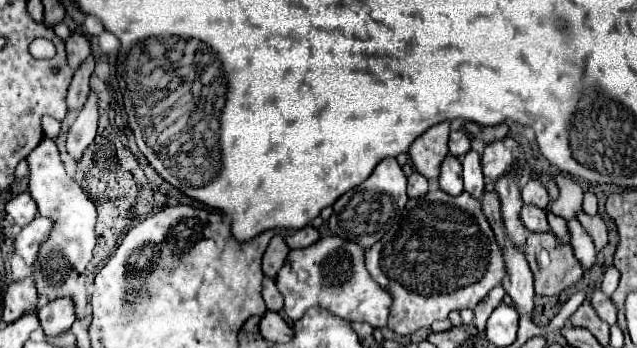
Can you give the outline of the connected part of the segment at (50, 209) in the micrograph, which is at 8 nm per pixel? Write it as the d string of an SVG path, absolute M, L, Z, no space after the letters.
M43 139L29 155L27 163L31 169L29 175L29 193L37 203L41 217L53 221L49 237L41 243L37 261L33 265L33 281L39 295L45 295L49 301L59 297L71 297L75 303L77 319L83 319L87 295L85 295L85 269L93 257L93 247L97 243L95 223L97 211L93 201L83 193L79 183L67 175L59 151L51 139Z

